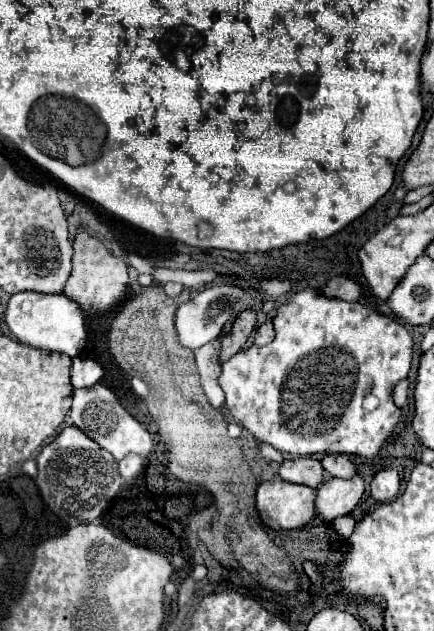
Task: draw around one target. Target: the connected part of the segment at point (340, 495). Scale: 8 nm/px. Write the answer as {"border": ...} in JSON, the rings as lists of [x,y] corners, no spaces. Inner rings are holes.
{"border":[[[355,476],[353,480],[341,480],[341,478],[329,478],[317,488],[317,520],[331,522],[333,518],[347,516],[355,510],[361,496],[365,492],[361,476]]]}

